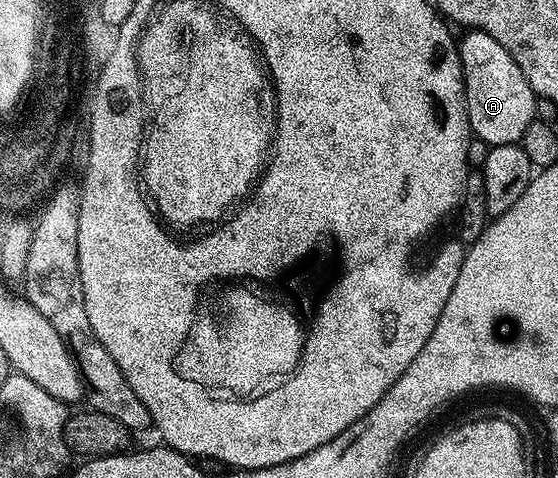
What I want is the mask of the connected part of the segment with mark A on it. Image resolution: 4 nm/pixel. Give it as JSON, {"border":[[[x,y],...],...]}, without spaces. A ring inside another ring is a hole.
{"border":[[[470,30],[458,42],[462,61],[462,83],[466,93],[466,111],[471,135],[487,142],[489,147],[521,143],[534,117],[534,89],[524,80],[524,72],[512,56],[488,36],[488,32]]]}

